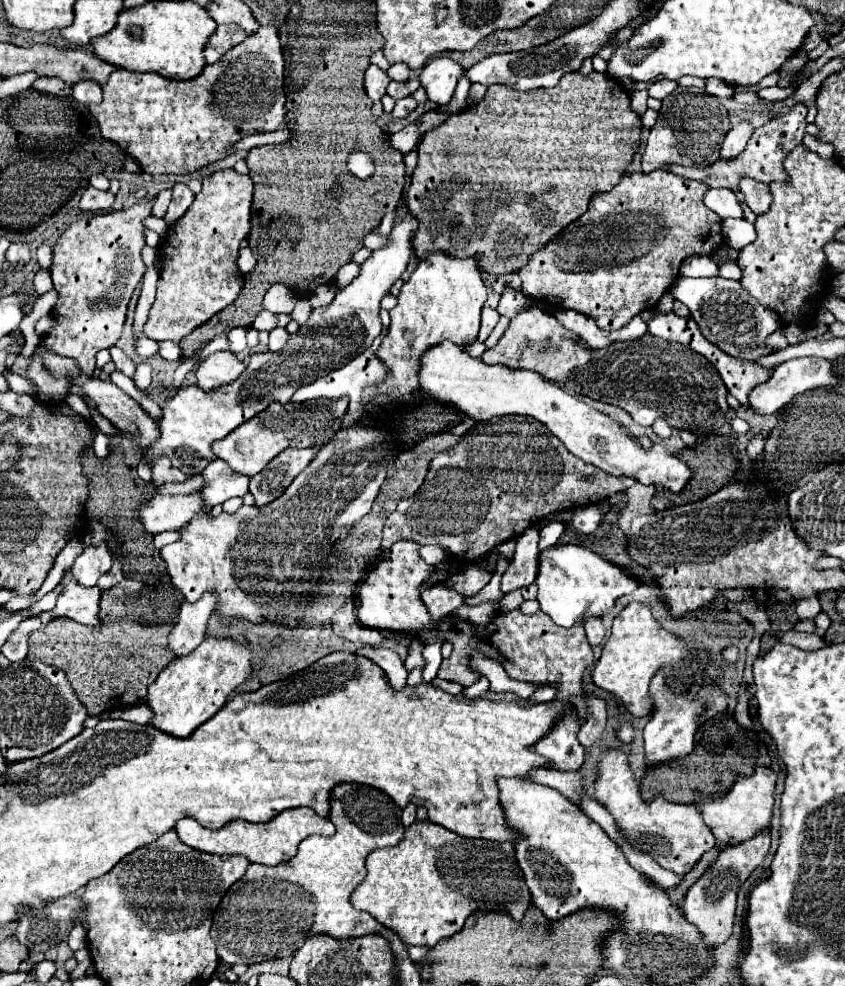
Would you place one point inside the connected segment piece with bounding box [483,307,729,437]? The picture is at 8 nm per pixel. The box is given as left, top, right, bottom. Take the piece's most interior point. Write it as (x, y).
(649, 377)

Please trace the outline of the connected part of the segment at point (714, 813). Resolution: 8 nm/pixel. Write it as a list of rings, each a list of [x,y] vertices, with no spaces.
[[[757,767],[753,777],[737,777],[731,791],[723,797],[701,797],[701,803],[697,803],[705,823],[713,829],[715,839],[721,845],[739,845],[743,841],[753,839],[757,833],[771,829],[771,817],[773,817],[773,791],[775,791],[777,775],[769,767]]]

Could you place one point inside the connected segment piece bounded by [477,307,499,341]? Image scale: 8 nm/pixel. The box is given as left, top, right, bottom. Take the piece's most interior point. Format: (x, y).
(489, 317)

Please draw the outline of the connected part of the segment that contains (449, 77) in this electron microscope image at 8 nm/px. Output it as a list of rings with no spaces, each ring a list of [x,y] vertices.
[[[433,57],[421,71],[419,81],[427,99],[435,105],[447,105],[463,69],[449,57]]]

